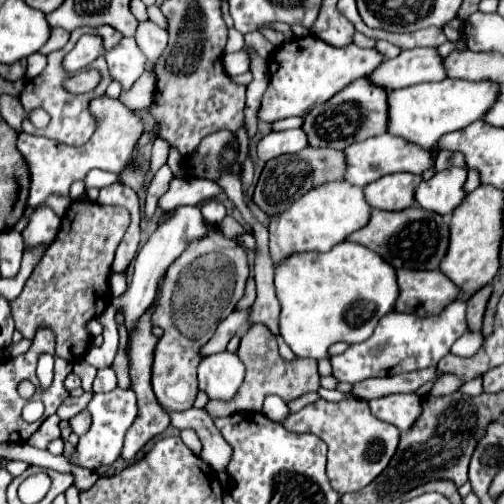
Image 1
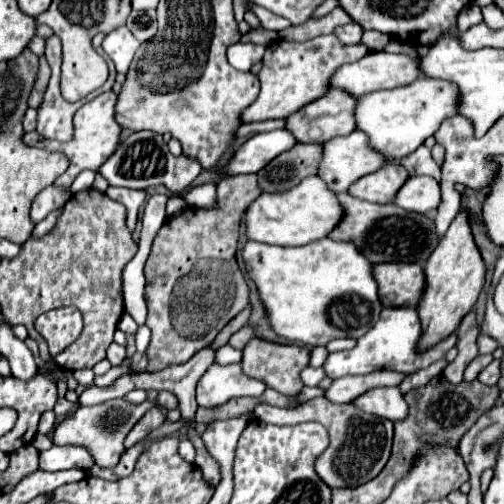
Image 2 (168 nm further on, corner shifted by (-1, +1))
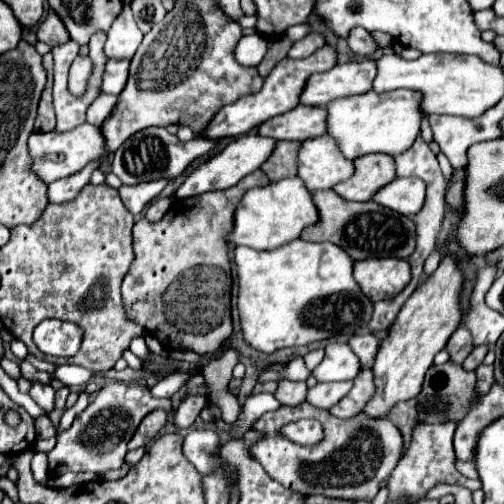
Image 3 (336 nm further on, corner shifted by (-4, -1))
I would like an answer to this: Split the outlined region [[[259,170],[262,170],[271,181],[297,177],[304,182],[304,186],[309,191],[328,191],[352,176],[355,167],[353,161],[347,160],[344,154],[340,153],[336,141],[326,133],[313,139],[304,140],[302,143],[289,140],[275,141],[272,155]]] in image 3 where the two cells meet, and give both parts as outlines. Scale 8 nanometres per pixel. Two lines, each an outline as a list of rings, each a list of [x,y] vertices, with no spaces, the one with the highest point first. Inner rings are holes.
[[[327,133],[302,141],[296,160],[297,178],[304,182],[304,186],[309,191],[328,191],[336,184],[347,180],[355,172],[353,161],[347,160],[344,154],[340,153],[336,141]]]
[[[277,140],[272,155],[262,164],[259,170],[271,181],[288,177],[297,177],[297,152],[300,148],[297,141]]]

